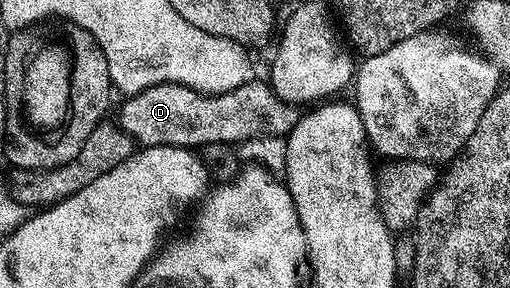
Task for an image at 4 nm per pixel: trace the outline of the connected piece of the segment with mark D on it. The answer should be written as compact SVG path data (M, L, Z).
M251 80L226 93L200 93L191 87L160 84L121 102L119 129L138 146L177 145L193 149L222 141L232 147L256 137L282 137L297 125L298 110L278 99L269 81Z

